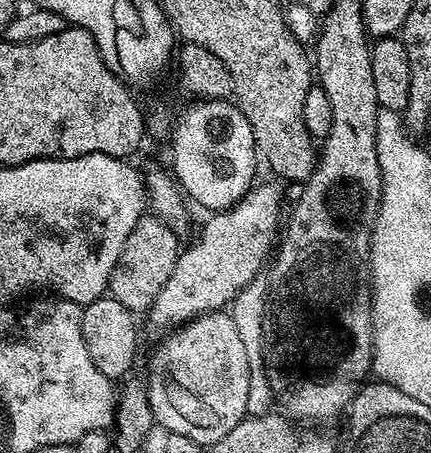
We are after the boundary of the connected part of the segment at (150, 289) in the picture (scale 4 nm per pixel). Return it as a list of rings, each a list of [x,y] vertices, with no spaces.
[[[144,214],[133,226],[133,232],[121,250],[121,258],[111,275],[109,294],[121,306],[136,314],[146,313],[155,304],[157,294],[161,294],[161,286],[169,282],[169,274],[177,266],[177,258],[181,251],[180,237],[168,224],[161,222],[153,214]]]

